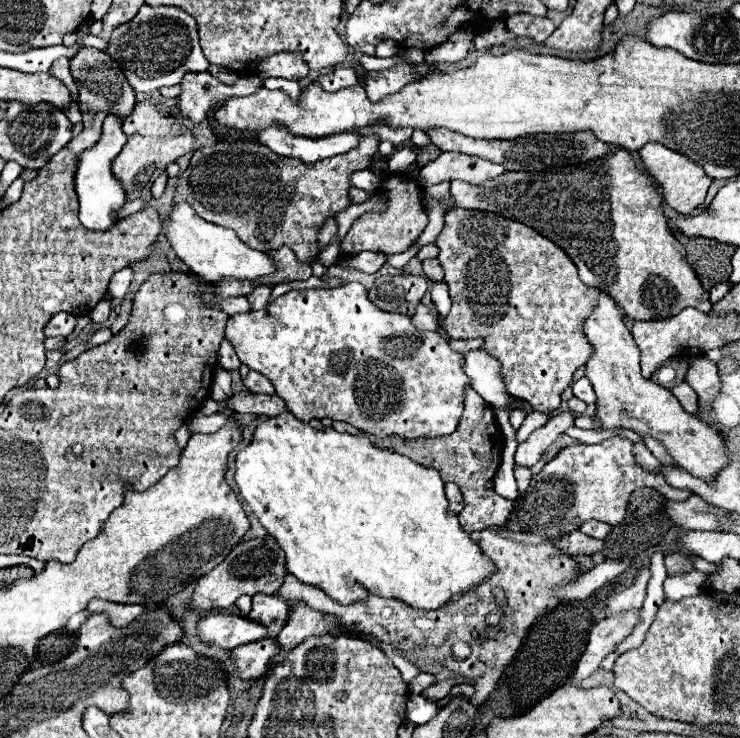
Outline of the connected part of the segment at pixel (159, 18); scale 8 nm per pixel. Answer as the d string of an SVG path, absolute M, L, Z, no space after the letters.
M144 4L130 24L122 24L112 32L106 52L110 52L118 62L124 60L126 80L136 92L144 94L156 92L162 86L180 84L186 72L206 72L208 68L208 60L198 44L194 18L174 6L152 8Z

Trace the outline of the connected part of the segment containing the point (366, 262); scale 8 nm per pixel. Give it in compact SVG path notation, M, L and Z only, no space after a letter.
M360 252L360 254L356 254L356 256L346 260L346 266L362 270L366 274L378 272L384 264L386 264L386 256L384 254L376 254L376 252Z

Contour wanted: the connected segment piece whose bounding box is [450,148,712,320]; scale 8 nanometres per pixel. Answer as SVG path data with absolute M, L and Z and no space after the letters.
M622 148L612 150L602 160L594 160L580 170L552 174L504 172L498 178L486 180L486 184L468 184L454 180L450 182L450 194L454 208L462 206L466 210L488 210L536 228L542 236L566 250L566 254L578 266L580 280L584 284L608 292L632 320L664 320L672 318L684 308L696 308L706 314L712 310L708 292L702 288L690 264L686 264L684 246L674 238L666 224L658 186L636 170L632 156Z

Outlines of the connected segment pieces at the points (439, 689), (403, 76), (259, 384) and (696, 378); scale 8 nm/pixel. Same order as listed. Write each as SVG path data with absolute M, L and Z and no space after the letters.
M438 680L438 682L434 682L432 686L428 686L428 688L422 692L422 696L436 702L436 700L446 698L448 692L450 692L450 688L452 688L452 682L450 682L450 680Z
M400 60L390 70L366 72L364 74L364 90L372 102L378 102L380 98L400 92L400 88L404 88L406 84L412 84L416 80L420 80L420 76L414 70L414 66L406 60Z
M250 372L246 378L242 378L244 386L250 390L250 392L262 392L262 394L274 394L274 388L270 384L270 380L266 380L266 376L258 374L258 372Z
M704 356L694 358L694 364L688 368L686 382L698 394L698 406L710 408L708 406L710 400L714 400L714 396L718 394L718 370L716 370L716 366Z

